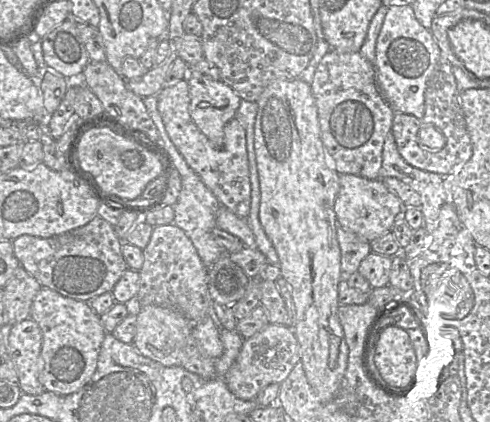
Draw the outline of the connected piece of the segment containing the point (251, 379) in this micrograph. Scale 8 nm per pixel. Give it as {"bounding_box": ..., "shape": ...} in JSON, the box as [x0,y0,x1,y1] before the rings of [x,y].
{"bounding_box":[223,324,299,400],"shape":[[[269,324],[255,336],[244,340],[239,356],[223,379],[238,398],[255,400],[260,391],[269,384],[281,384],[299,362],[299,344],[292,328]]]}

